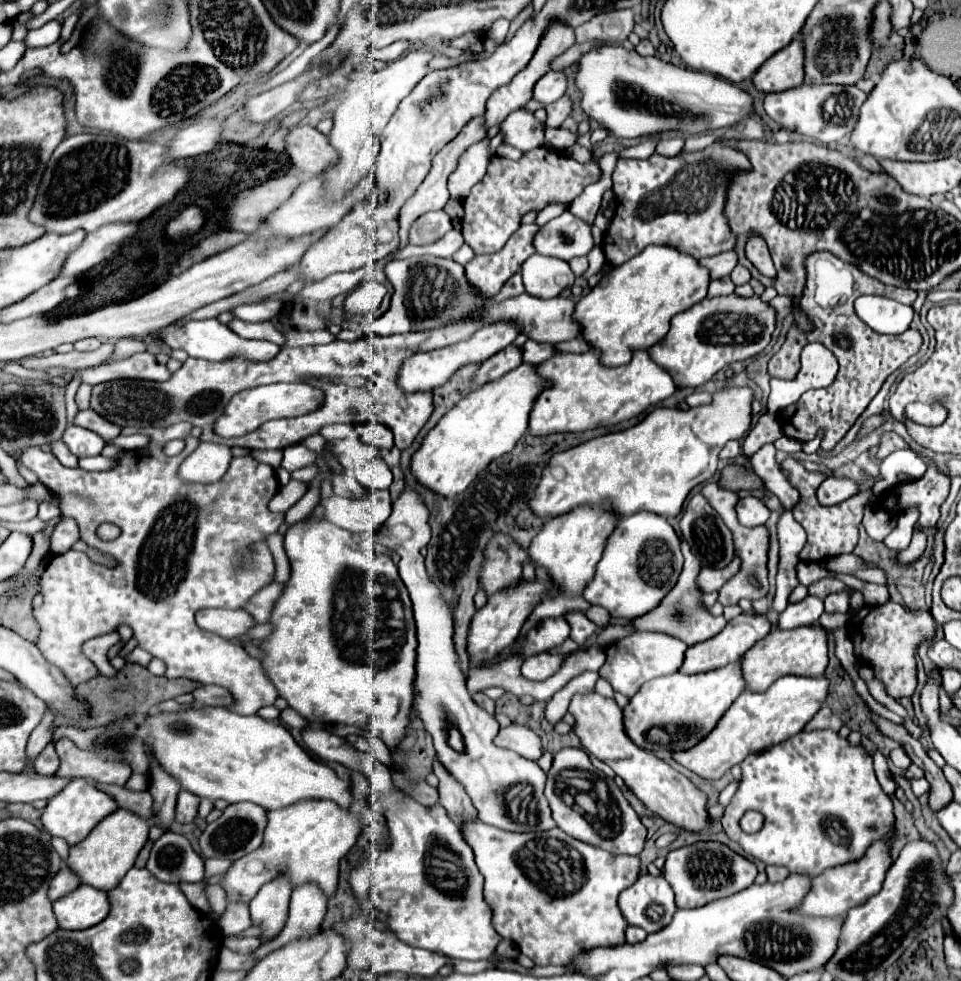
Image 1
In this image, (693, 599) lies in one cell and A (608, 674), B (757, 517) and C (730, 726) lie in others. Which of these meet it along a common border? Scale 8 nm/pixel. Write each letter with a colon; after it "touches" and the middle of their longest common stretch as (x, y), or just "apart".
A: touches (665, 633)
B: apart
C: apart

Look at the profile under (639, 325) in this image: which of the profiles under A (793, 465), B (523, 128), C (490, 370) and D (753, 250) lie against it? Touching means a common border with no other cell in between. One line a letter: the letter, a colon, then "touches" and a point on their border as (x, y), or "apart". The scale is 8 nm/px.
A: apart
B: apart
C: apart
D: apart

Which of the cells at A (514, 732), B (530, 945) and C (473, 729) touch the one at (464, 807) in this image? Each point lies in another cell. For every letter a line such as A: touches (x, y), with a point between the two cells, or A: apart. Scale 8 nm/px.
A: apart
B: touches (468, 820)
C: touches (459, 783)

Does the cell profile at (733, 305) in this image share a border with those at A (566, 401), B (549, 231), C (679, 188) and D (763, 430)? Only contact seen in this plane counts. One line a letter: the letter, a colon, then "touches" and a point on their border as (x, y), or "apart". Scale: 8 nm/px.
A: touches (663, 369)
B: apart
C: apart
D: apart

